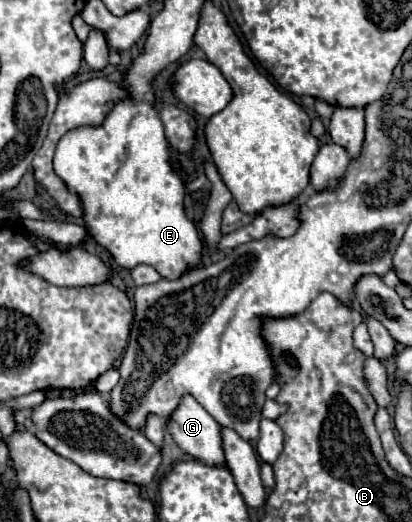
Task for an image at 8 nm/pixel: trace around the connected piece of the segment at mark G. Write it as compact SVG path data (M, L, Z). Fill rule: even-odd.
M184 395L174 413L166 419L166 429L178 447L206 465L224 465L220 425L192 397Z

